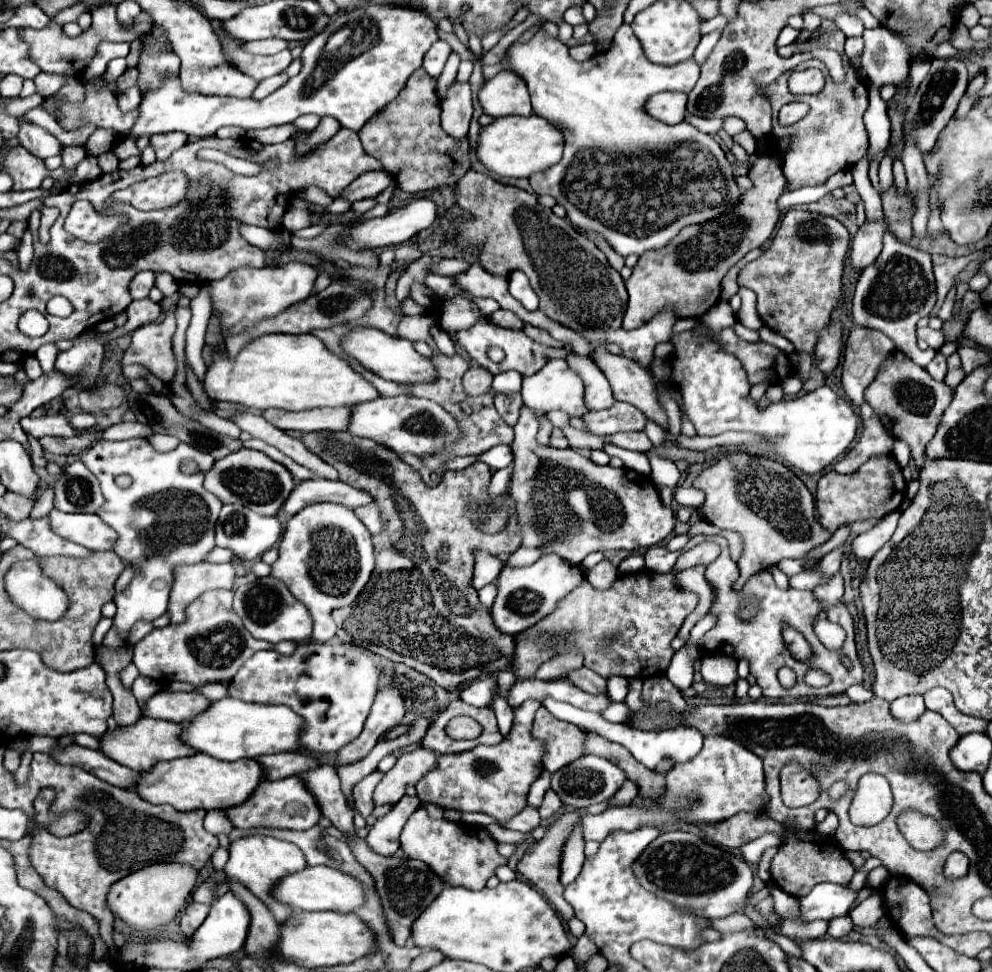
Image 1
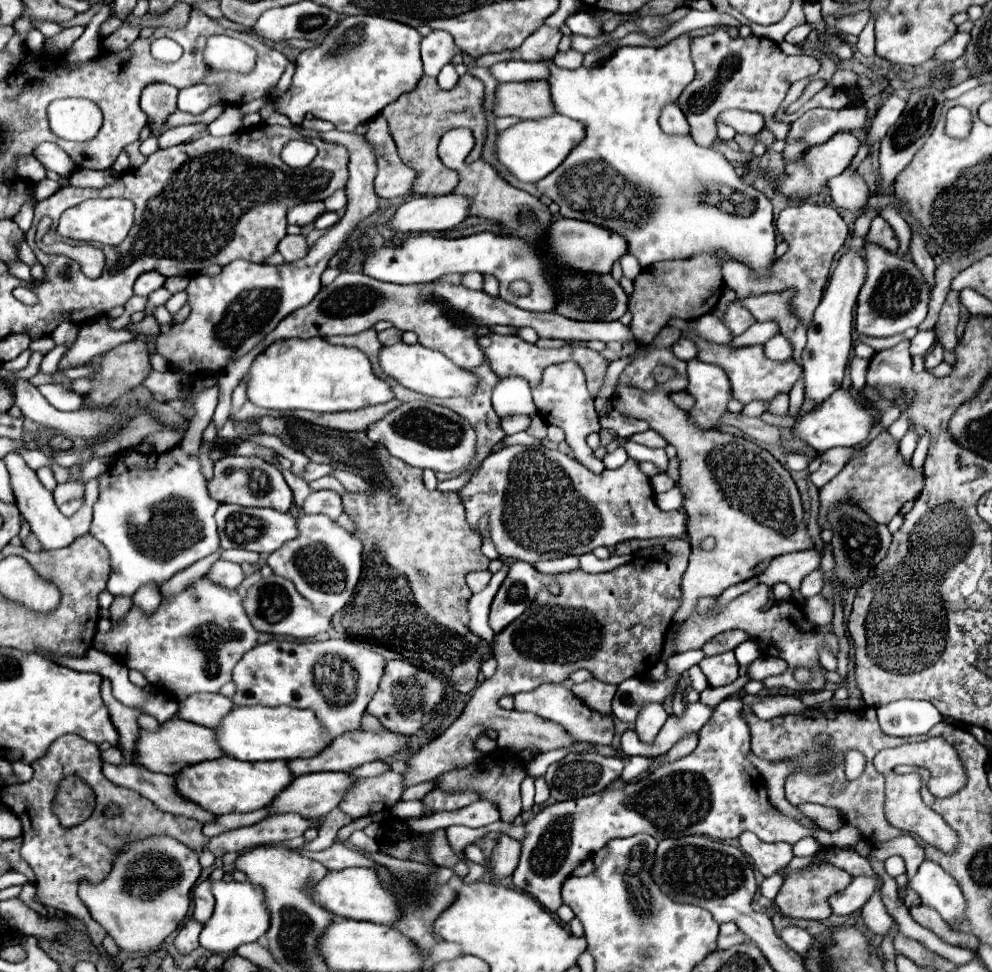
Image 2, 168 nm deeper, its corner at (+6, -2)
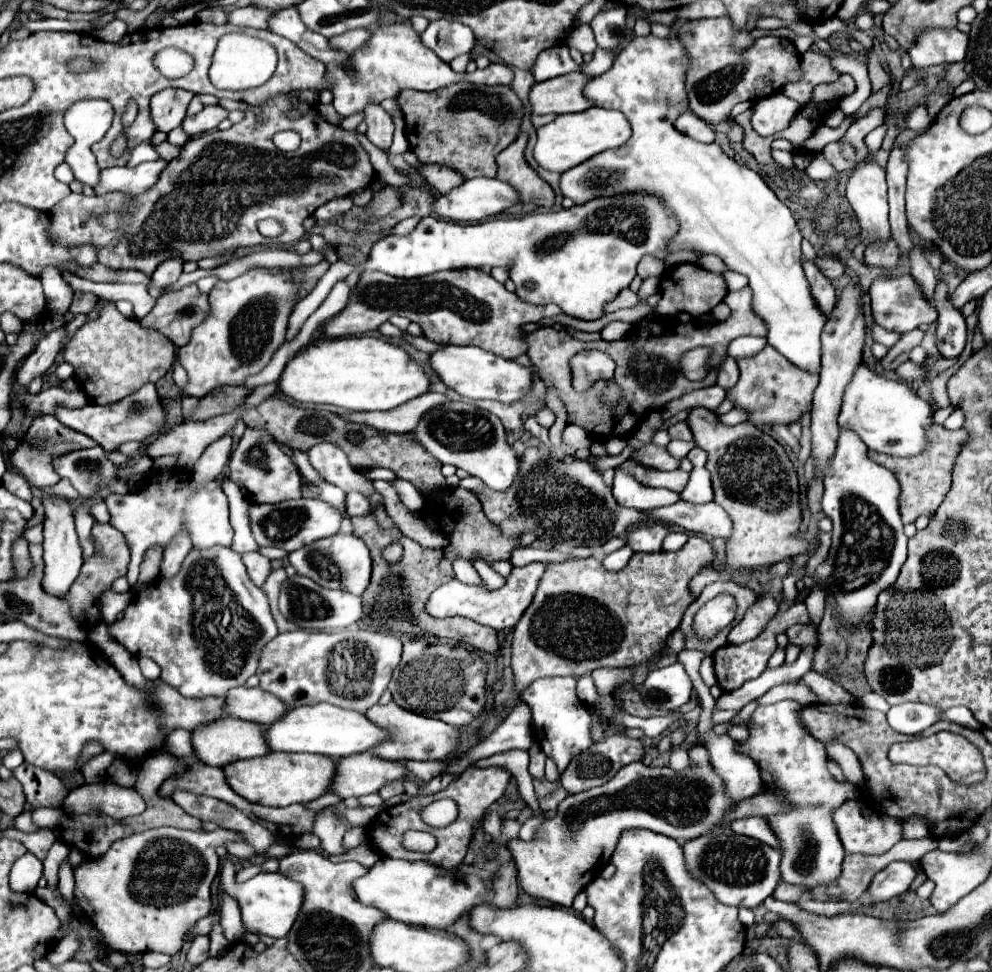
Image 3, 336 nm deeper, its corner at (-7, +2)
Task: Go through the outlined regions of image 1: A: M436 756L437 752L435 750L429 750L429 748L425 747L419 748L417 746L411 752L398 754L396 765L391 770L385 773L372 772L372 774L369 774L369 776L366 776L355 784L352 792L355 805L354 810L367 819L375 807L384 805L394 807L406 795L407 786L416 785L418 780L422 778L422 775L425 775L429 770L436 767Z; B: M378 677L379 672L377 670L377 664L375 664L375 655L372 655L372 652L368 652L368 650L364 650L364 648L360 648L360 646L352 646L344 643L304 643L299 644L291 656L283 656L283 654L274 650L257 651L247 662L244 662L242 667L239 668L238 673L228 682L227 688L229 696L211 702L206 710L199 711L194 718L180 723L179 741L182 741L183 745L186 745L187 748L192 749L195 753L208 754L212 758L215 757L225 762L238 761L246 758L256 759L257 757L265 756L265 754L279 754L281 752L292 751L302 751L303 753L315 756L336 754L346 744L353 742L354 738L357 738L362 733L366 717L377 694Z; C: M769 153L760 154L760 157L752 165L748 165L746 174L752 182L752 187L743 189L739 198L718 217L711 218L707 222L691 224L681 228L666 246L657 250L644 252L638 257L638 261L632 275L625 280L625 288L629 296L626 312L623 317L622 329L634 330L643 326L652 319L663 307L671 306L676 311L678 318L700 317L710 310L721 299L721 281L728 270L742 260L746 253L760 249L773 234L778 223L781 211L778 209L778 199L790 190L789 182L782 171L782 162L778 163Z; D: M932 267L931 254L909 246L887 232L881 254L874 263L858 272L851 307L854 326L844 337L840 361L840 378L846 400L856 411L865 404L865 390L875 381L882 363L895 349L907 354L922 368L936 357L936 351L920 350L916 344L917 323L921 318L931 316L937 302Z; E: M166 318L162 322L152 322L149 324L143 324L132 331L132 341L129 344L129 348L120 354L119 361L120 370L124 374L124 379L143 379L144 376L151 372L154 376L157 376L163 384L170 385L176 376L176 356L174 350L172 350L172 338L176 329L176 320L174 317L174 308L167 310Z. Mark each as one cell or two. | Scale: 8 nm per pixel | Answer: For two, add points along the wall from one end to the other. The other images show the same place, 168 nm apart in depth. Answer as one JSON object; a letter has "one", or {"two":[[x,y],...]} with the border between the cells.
{"A":{"two":[[383,773],[373,789],[372,802],[374,807]]},"B":{"two":[[229,696],[243,701],[287,705],[302,719],[297,736],[299,750]]},"C":"one","D":{"two":[[854,325],[859,324],[880,330],[896,348]]},"E":{"two":[[120,366],[123,364],[139,364],[149,371]]}}

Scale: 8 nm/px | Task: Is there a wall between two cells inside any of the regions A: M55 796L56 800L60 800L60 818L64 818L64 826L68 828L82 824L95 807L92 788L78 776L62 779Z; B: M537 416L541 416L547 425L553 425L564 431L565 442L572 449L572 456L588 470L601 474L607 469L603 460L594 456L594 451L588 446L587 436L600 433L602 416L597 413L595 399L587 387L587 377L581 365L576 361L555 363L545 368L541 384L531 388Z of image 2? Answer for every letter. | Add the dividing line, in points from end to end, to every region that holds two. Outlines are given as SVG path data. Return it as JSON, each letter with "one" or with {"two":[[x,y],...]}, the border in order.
{"A":"one","B":"one"}

